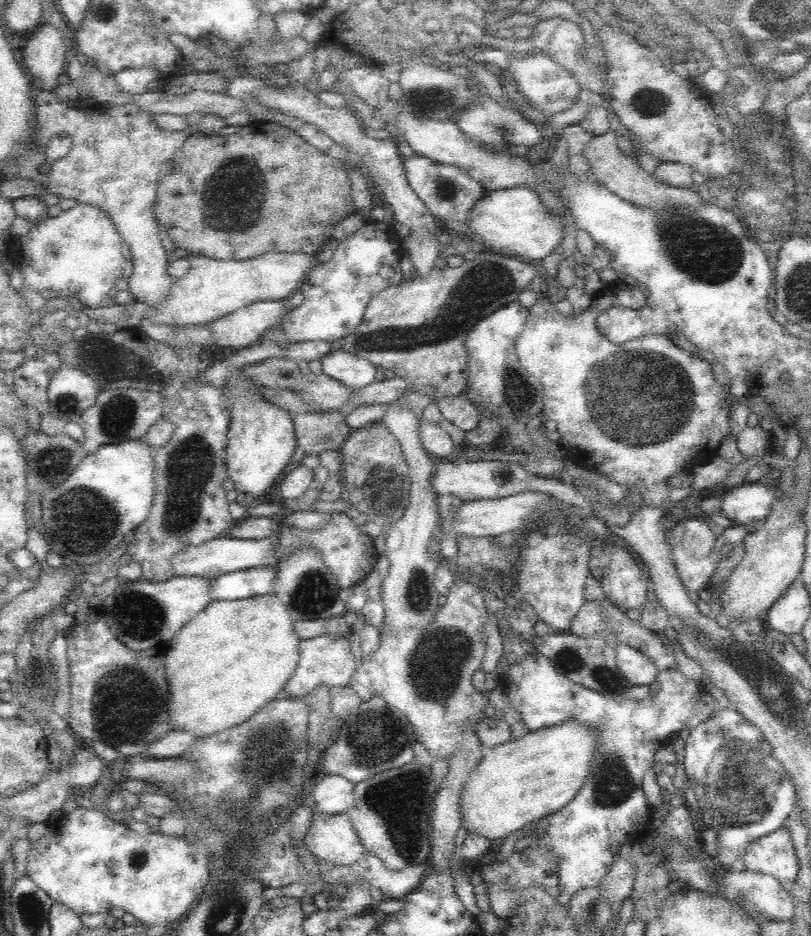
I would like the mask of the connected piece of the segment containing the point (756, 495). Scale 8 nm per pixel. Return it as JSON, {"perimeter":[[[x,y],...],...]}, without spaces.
{"perimeter":[[[746,480],[724,494],[719,513],[733,524],[750,525],[761,522],[768,516],[773,501],[779,495],[780,491],[772,491],[767,485]]]}

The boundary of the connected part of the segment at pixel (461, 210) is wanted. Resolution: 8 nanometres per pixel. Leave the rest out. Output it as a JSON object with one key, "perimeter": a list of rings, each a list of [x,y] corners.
{"perimeter":[[[414,155],[404,159],[405,175],[412,190],[419,196],[419,199],[428,207],[430,214],[440,218],[447,224],[456,220],[459,223],[466,223],[472,206],[484,196],[484,186],[470,173],[452,165],[443,165],[422,155]]]}

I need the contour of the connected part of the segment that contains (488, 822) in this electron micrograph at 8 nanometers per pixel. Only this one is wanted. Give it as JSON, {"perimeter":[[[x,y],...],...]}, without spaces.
{"perimeter":[[[564,721],[544,729],[528,731],[518,740],[511,738],[508,742],[485,748],[483,758],[465,783],[461,797],[462,821],[468,827],[468,833],[480,834],[490,841],[496,840],[513,832],[521,833],[542,818],[562,810],[587,782],[594,748],[594,735],[576,721]]]}

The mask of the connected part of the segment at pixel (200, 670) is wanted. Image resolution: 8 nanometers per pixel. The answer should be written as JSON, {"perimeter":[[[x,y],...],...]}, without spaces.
{"perimeter":[[[275,594],[233,601],[213,600],[178,629],[170,650],[164,654],[170,684],[168,715],[172,729],[190,732],[196,738],[212,736],[238,726],[273,700],[294,674],[298,664],[298,642],[293,618]]]}

